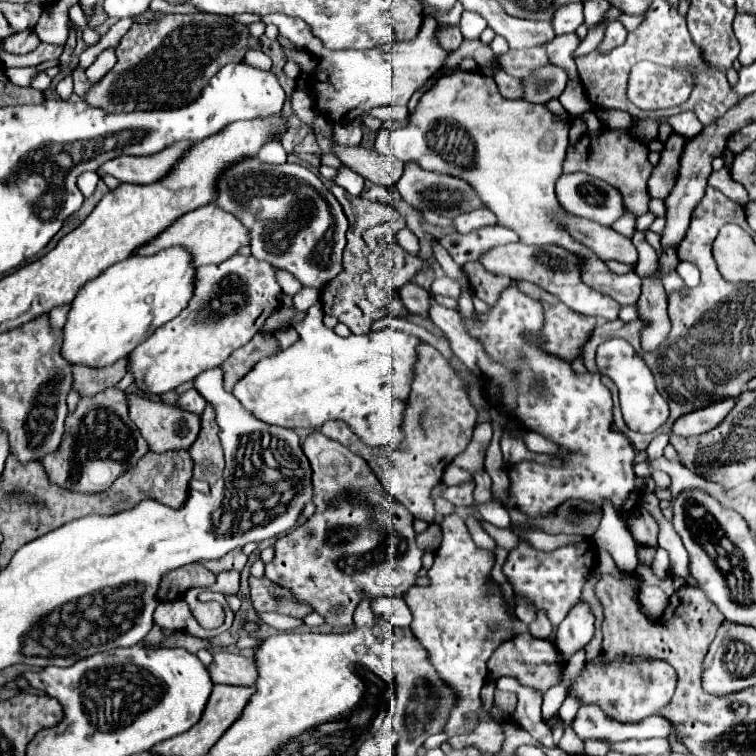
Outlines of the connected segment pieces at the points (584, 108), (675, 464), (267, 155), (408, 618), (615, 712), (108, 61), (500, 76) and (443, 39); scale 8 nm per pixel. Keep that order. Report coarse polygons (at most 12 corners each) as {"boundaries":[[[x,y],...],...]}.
{"boundaries":[[[568,82],[558,100],[572,118],[592,110],[580,82]],[[656,458],[652,468],[670,478],[672,500],[678,490],[708,490],[708,482],[690,472],[680,460]],[[277,140],[264,144],[257,156],[268,164],[283,164],[286,150]],[[380,596],[372,610],[392,626],[408,628],[412,614],[402,598]],[[602,658],[572,680],[580,706],[632,724],[672,698],[664,660]],[[104,50],[86,70],[90,84],[114,66],[114,50]],[[500,68],[494,74],[502,96],[524,96],[522,80]],[[456,26],[440,30],[440,44],[458,50],[462,36]]]}

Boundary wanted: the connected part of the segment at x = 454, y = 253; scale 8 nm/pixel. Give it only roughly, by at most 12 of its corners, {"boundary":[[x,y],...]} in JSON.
{"boundary":[[506,226],[448,234],[440,244],[456,264],[478,260],[494,246],[518,242]]}

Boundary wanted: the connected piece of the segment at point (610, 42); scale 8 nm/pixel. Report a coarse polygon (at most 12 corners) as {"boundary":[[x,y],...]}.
{"boundary":[[620,20],[608,24],[598,50],[616,48],[626,40],[628,30]]}

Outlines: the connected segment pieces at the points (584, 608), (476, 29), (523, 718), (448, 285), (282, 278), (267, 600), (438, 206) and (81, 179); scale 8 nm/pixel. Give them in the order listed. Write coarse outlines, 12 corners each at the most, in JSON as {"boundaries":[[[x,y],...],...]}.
{"boundaries":[[[580,600],[560,622],[554,644],[568,660],[594,634],[590,604]],[[478,12],[462,14],[460,30],[468,40],[488,26]],[[514,678],[496,680],[496,688],[516,692],[512,720],[526,726],[542,746],[556,748],[540,716],[542,698]],[[450,278],[434,280],[432,294],[460,298],[458,284]],[[276,268],[284,294],[294,296],[302,286],[290,272]],[[250,576],[256,612],[304,618],[314,610],[288,588]],[[404,164],[402,200],[460,216],[484,206],[466,180]],[[82,172],[78,188],[84,196],[94,192],[100,176],[96,172]]]}

